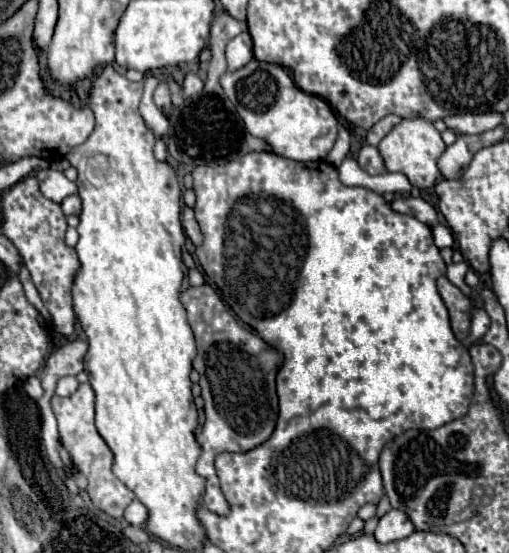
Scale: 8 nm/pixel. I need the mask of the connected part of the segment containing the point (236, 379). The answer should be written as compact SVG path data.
M208 284L184 290L180 300L188 312L188 324L196 336L198 354L194 358L194 368L200 372L206 412L206 422L196 438L202 446L196 472L206 478L206 494L202 502L210 512L226 516L230 508L218 484L214 458L222 452L252 450L264 444L274 432L278 420L278 396L274 380L282 364L282 352L268 346L256 332L242 328Z

